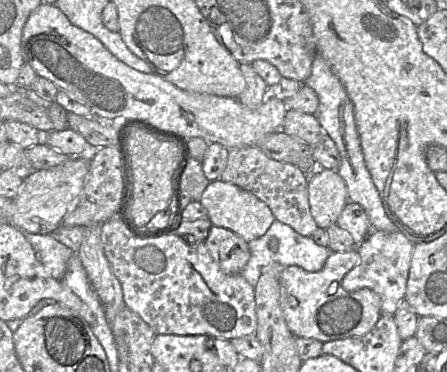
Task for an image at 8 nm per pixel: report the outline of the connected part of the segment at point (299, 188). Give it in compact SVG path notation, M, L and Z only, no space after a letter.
M257 146L230 149L220 180L254 194L269 207L276 220L303 236L312 237L319 228L310 210L309 176L292 164L268 157Z

